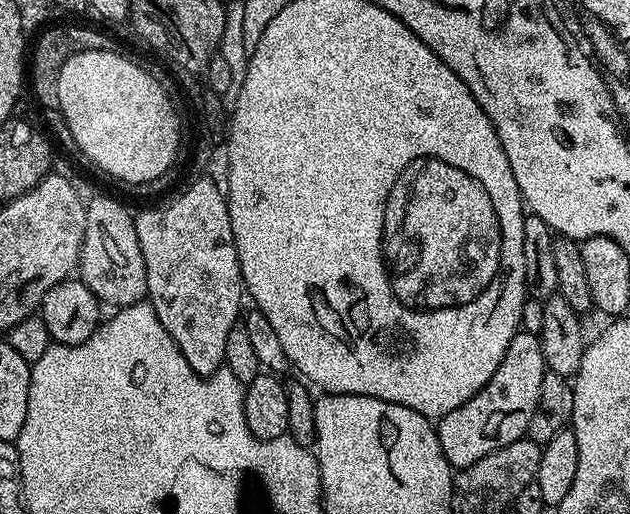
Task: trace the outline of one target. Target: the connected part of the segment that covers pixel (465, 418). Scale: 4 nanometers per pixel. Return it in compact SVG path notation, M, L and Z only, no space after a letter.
M518 332L508 343L496 375L468 403L448 411L448 415L437 418L436 428L440 447L455 470L475 465L484 455L508 447L508 443L523 440L527 436L532 415L536 415L536 403L540 399L540 383L544 383L547 372L542 344L536 333Z

